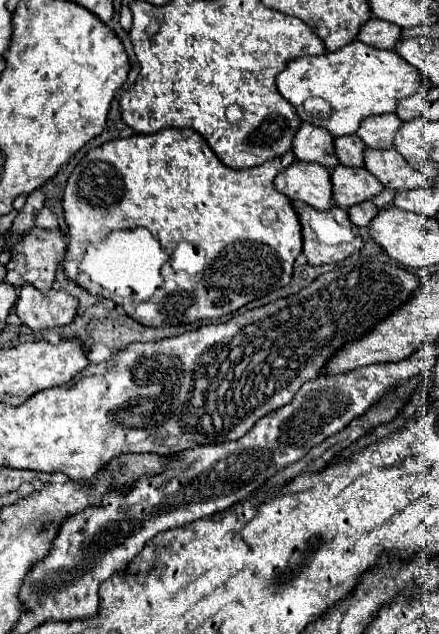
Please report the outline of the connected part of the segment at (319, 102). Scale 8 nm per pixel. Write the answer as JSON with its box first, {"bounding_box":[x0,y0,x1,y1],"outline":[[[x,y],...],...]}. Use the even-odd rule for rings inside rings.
{"bounding_box":[276,40,422,136],"outline":[[[358,40],[336,52],[294,58],[276,76],[278,92],[296,108],[298,116],[304,122],[326,128],[332,136],[354,134],[364,118],[394,112],[398,100],[416,94],[422,84],[418,70],[394,50],[378,50]]]}

